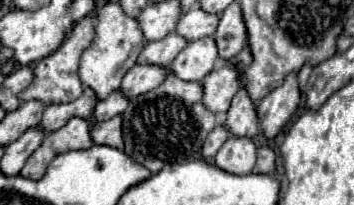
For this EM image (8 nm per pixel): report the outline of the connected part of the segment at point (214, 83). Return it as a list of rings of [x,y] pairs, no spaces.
[[[225,64],[219,70],[213,70],[209,76],[205,76],[203,104],[215,114],[225,114],[239,88],[239,70],[235,66]]]

